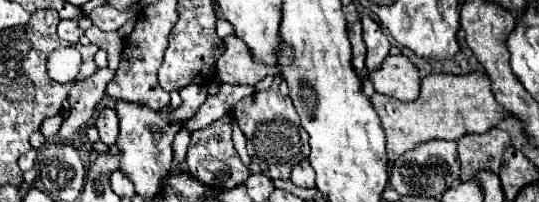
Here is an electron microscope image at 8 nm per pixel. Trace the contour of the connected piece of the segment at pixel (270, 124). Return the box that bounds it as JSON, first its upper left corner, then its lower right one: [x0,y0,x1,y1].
[232,78,310,178]

